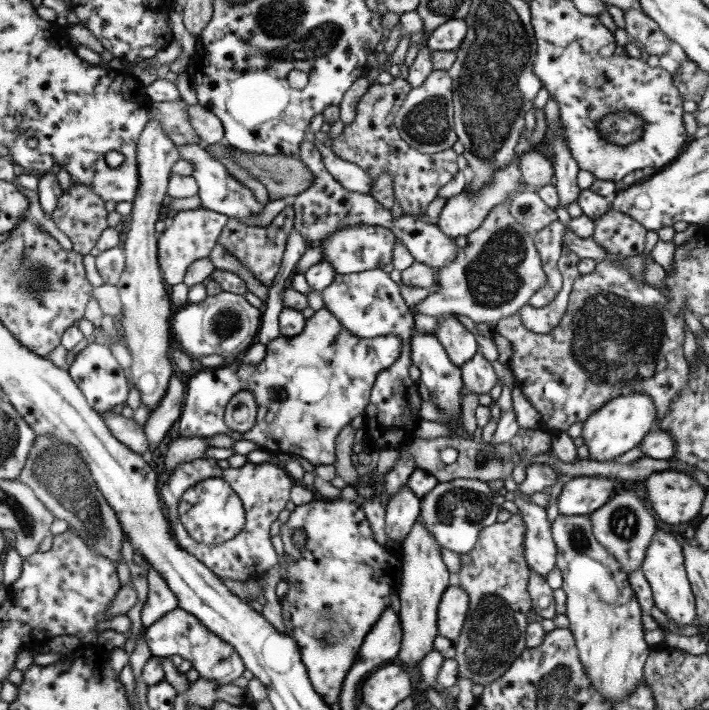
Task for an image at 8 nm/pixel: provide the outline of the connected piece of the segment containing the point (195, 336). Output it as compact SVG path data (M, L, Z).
M221 291L213 296L207 295L199 303L186 302L181 305L169 320L169 336L178 348L193 359L209 354L233 357L255 342L260 318L261 312L247 303L243 295Z

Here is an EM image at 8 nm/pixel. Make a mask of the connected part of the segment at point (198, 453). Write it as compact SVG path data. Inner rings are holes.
M178 437L169 444L165 454L165 476L169 476L180 463L194 459L201 459L207 448L206 438L200 437L184 438Z

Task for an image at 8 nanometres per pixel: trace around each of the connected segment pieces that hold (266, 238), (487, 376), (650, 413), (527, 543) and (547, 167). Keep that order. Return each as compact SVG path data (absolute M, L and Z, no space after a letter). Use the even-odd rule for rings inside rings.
M287 205L265 227L249 226L245 222L229 219L221 228L216 242L237 258L237 261L249 270L261 284L269 286L277 274L277 268L282 259L285 242L291 228L293 228L294 210L292 205Z
M479 350L459 368L462 387L473 394L487 394L497 383L491 363L483 357Z
M631 392L627 396L617 396L609 400L582 422L580 437L584 445L581 452L591 461L613 461L644 440L651 432L656 414L653 400L643 392Z
M525 496L517 497L512 507L520 513L525 523L522 553L524 562L535 575L547 576L556 569L557 554L545 508L530 503Z
M533 150L519 153L519 171L521 171L521 181L534 189L549 185L549 180L553 176L551 161L547 161L541 153Z

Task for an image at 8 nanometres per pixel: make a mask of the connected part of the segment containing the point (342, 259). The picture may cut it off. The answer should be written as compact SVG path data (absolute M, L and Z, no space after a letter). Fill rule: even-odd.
M357 224L338 226L329 235L319 240L321 243L321 260L329 262L337 274L351 274L365 270L382 269L391 262L391 250L395 242L394 234L381 226Z

